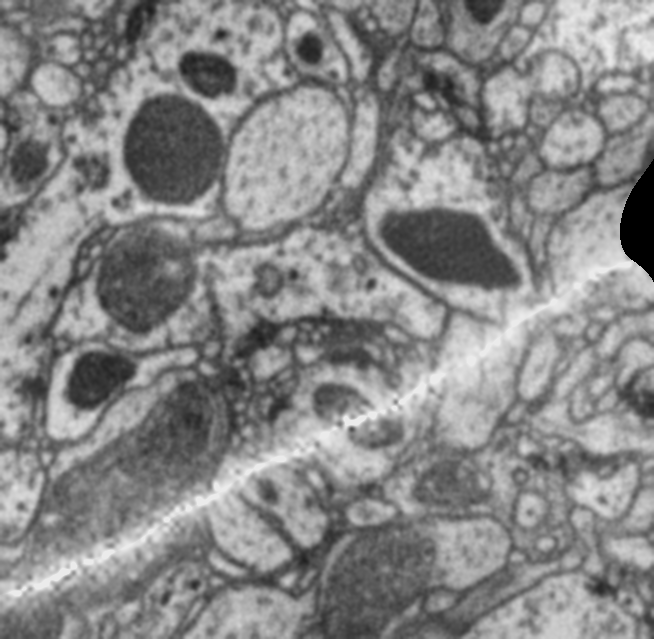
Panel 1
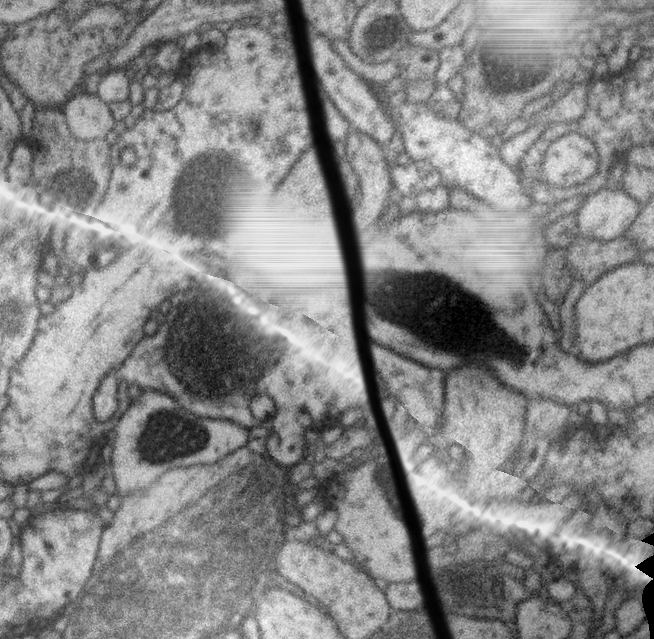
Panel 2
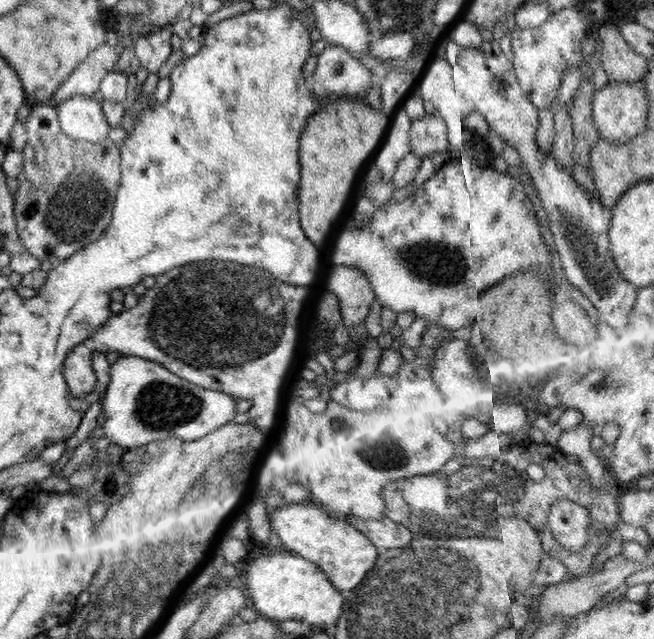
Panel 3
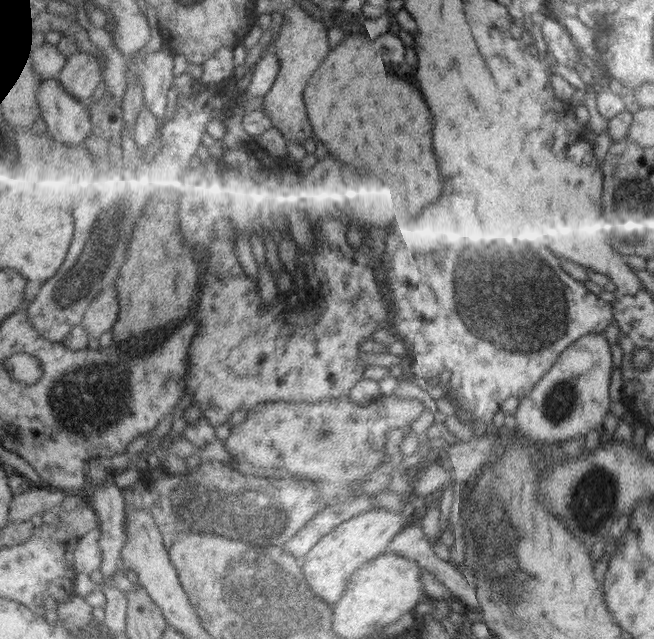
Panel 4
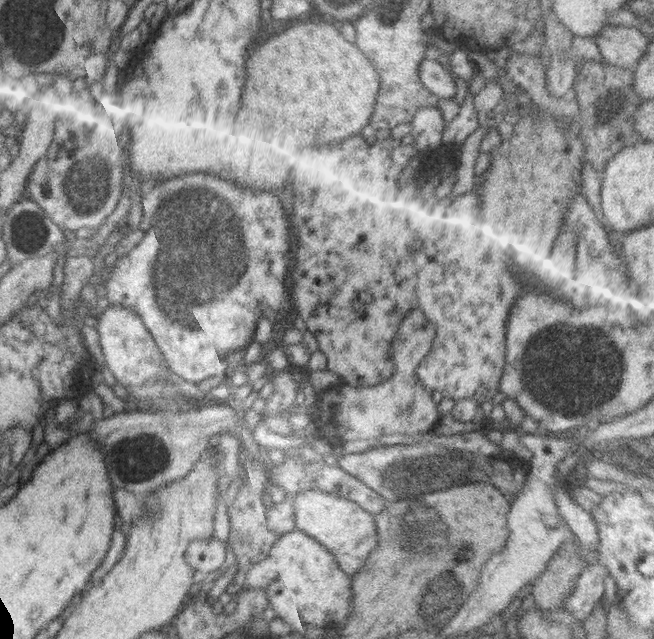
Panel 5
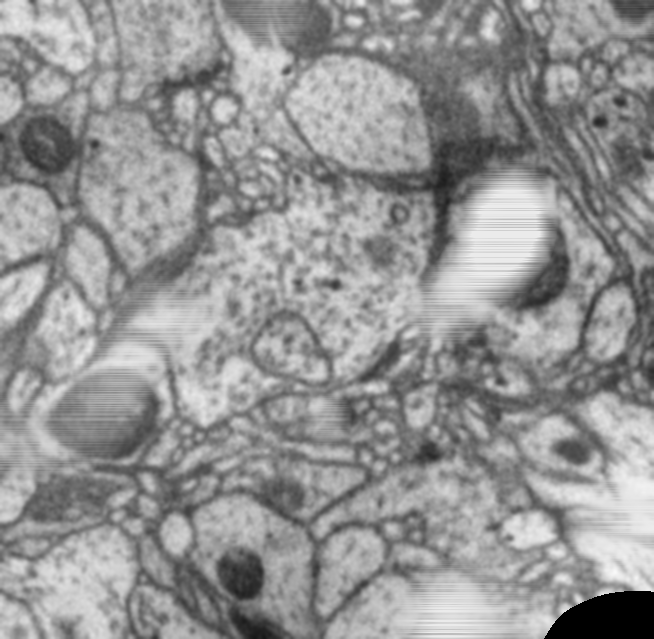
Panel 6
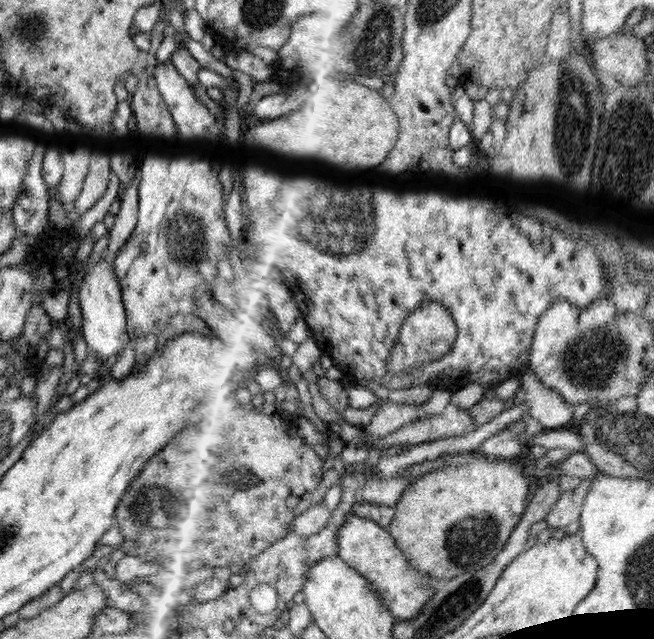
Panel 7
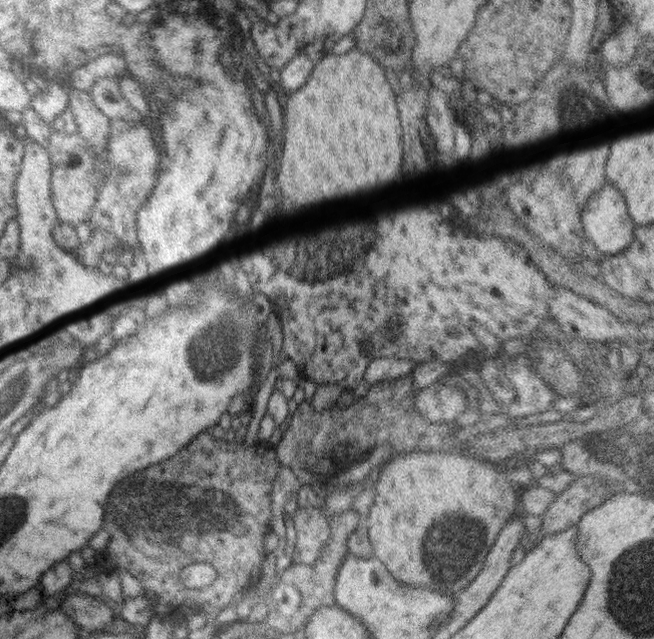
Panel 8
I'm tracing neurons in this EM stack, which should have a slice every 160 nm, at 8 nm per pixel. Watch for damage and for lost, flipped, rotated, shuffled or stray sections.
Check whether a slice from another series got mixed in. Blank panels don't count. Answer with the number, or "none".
none

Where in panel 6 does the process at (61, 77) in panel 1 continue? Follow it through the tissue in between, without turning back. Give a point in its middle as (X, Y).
(637, 75)

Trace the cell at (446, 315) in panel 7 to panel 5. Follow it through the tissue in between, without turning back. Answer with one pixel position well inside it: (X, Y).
(401, 406)

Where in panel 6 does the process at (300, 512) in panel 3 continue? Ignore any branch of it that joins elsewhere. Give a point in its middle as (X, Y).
(341, 564)

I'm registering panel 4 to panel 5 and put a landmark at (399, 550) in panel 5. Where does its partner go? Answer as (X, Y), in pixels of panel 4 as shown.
(278, 599)

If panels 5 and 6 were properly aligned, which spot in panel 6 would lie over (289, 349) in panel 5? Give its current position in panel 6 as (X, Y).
(407, 358)

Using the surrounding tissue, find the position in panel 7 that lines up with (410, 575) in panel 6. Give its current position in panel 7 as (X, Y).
(306, 551)

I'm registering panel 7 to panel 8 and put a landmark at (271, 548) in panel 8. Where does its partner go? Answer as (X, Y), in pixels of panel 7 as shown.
(280, 512)

